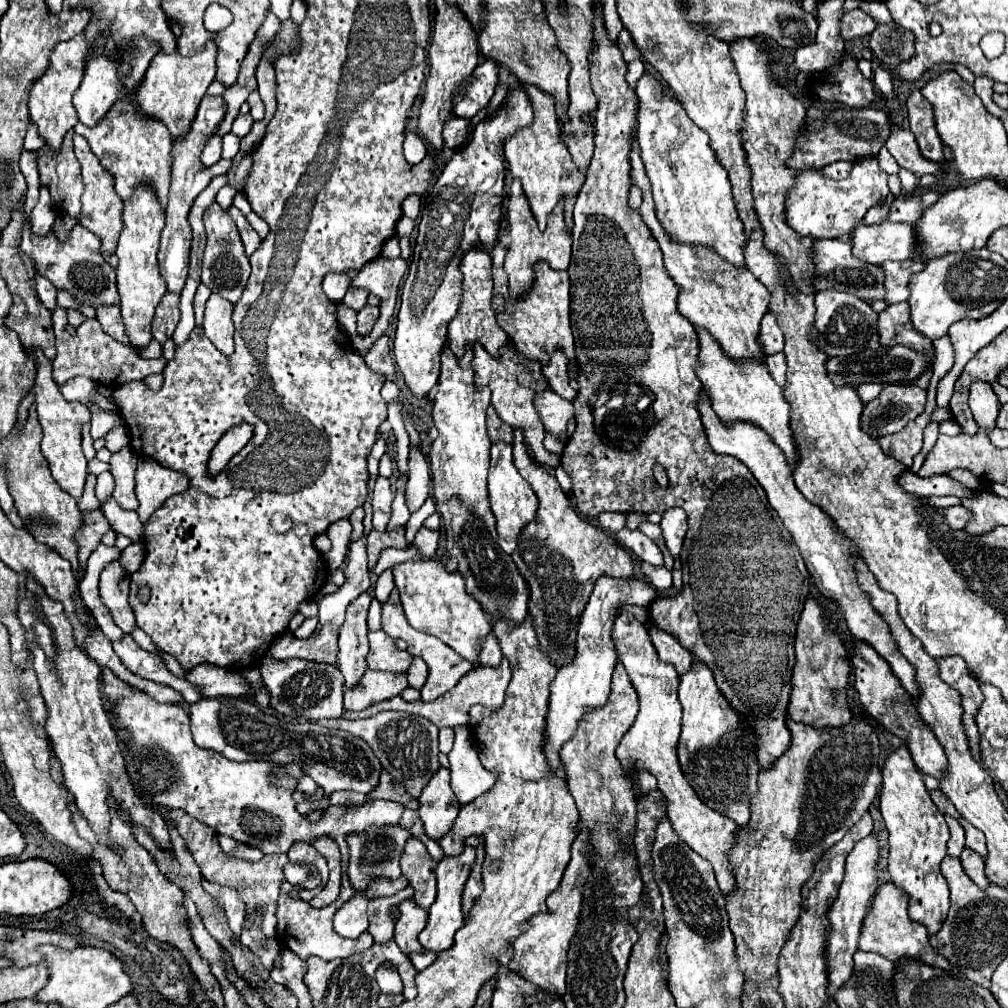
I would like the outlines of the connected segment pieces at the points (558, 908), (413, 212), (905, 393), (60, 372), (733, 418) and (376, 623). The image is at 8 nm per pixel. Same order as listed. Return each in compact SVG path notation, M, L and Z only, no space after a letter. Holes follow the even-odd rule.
M587 831L579 833L573 847L571 847L571 861L567 865L567 871L563 875L561 885L547 897L547 911L535 915L529 921L527 931L513 941L513 959L509 963L509 969L519 973L523 979L535 983L541 987L541 993L535 997L527 997L525 1003L535 1001L547 1001L547 995L563 995L565 993L565 967L567 967L567 949L569 941L575 935L577 921L579 921L579 907L581 907L581 887L591 875L589 863L583 857L581 851L587 849ZM545 991L551 991L545 995Z
M409 195L405 201L403 201L403 215L409 217L409 219L417 219L419 215L419 195Z
M887 385L877 399L865 405L861 427L873 437L901 431L925 411L925 389L915 385Z
M55 307L53 309L53 329L55 329L55 347L57 347L57 357L53 359L53 379L57 385L67 383L73 377L87 377L93 379L95 383L107 387L109 391L115 391L123 383L129 381L141 381L150 374L161 373L167 361L161 356L161 345L153 339L145 349L139 353L135 349L129 349L129 345L117 343L109 335L105 335L101 325L95 319L85 319L79 327L73 329L73 333L67 331L69 319L67 319L67 309ZM143 357L160 357L157 359L143 359Z
M697 329L697 333L701 343L699 361L703 363L697 375L703 383L705 393L711 399L713 411L719 415L723 423L727 423L727 427L731 427L737 421L745 421L745 423L753 423L755 427L761 427L773 439L773 443L777 443L777 447L785 453L789 467L795 469L799 463L799 453L797 453L793 429L789 427L789 403L783 395L783 387L779 387L769 375L769 371L755 361L749 363L747 371L739 371L739 367L731 359L727 359L727 355L723 355L723 349L707 331Z
M375 597L369 607L369 629L381 629L381 603Z

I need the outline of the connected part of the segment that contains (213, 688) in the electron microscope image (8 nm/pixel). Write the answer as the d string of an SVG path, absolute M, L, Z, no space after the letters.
M197 665L187 673L187 681L199 687L203 697L245 697L249 693L249 685L241 679L237 671Z

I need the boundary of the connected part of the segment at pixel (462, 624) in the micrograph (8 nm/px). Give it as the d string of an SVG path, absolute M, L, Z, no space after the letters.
M435 559L399 563L393 567L393 575L409 623L417 631L425 631L429 635L443 639L449 647L453 647L463 659L467 659L475 667L481 665L481 639L489 635L491 625L489 617L483 613L479 603L465 591L465 579L459 573L447 573L445 567Z

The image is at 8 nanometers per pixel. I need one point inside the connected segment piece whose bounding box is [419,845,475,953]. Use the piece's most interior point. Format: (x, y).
(445, 916)

